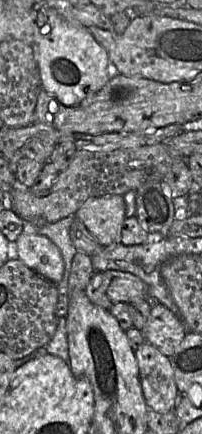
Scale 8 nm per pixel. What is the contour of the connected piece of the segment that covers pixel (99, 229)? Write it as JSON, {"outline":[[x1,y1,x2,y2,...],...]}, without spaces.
{"outline":[[105,195,88,199,76,212,87,230,101,246,120,243,126,205,122,195]]}

